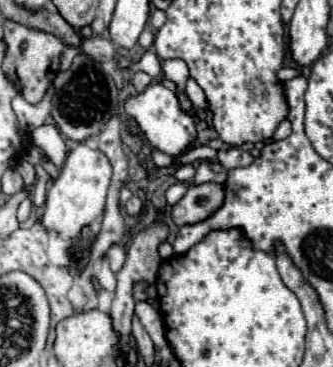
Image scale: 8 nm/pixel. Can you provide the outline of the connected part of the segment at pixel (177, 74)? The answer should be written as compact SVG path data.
M169 59L169 61L163 61L163 75L175 83L177 87L177 99L181 103L181 109L185 113L191 113L193 109L193 103L189 101L189 97L185 95L185 83L189 79L189 69L185 67L185 63L181 59Z

